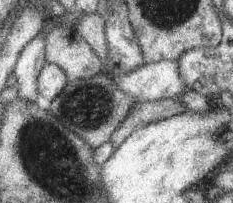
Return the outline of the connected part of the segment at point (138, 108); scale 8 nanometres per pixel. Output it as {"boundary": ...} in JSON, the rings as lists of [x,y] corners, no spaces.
{"boundary":[[[174,98],[135,102],[134,107],[130,109],[130,113],[126,115],[124,121],[114,128],[109,142],[117,148],[128,137],[128,134],[132,133],[134,128],[162,121],[162,119],[185,111],[186,105]]]}

